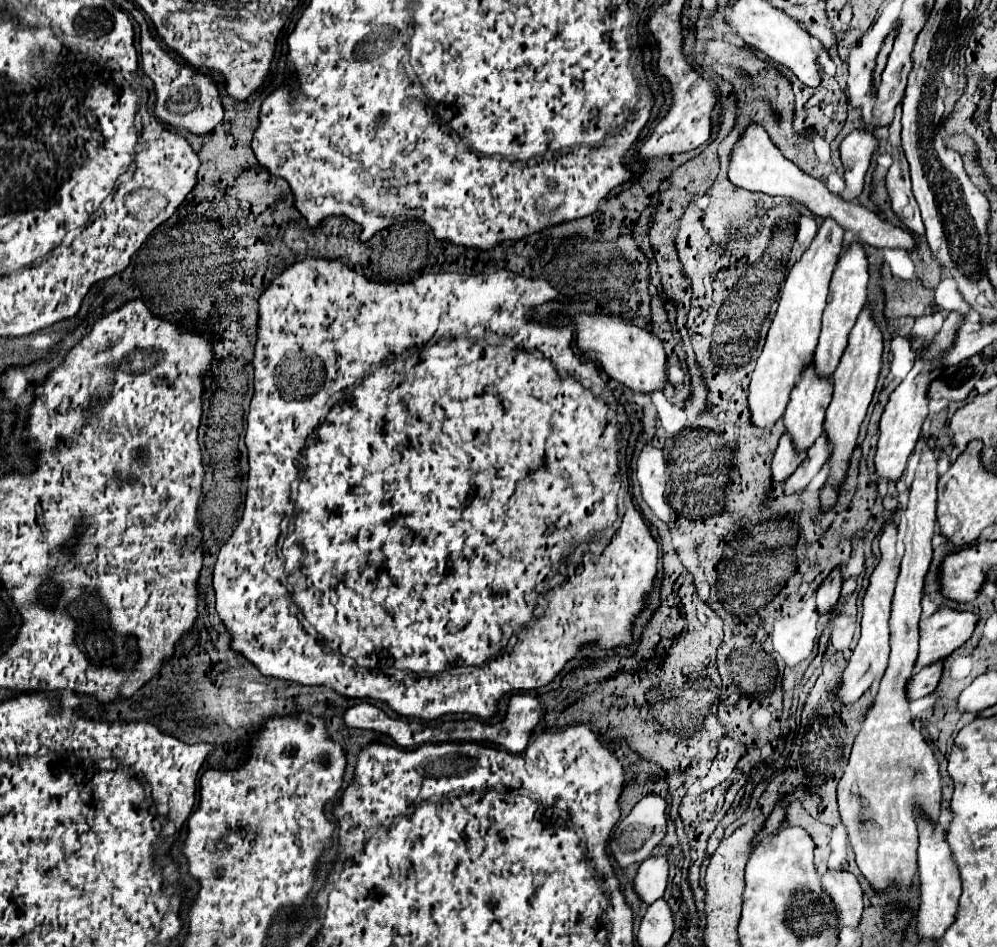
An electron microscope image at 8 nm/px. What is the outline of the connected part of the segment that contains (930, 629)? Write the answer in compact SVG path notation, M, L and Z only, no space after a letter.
M941 607L931 617L921 619L915 671L921 671L961 647L971 637L977 619L979 617L971 611L955 611L951 607Z

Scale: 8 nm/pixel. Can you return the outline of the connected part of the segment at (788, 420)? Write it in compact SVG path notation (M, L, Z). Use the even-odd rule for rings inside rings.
M813 365L803 373L803 377L797 381L795 389L791 391L791 401L787 405L787 411L783 415L783 423L787 429L787 435L791 437L795 451L807 451L817 437L823 433L823 421L825 421L825 411L827 405L831 403L831 393L833 393L833 385L831 379L821 379L815 375Z

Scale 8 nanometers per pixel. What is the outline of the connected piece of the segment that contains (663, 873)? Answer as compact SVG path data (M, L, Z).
M663 855L649 857L639 865L637 875L633 879L633 891L645 905L651 905L663 897L663 891L667 887L667 873L669 865Z

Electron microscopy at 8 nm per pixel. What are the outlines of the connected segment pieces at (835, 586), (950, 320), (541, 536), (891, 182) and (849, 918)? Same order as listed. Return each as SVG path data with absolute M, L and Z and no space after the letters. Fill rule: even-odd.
M839 569L831 571L829 577L819 585L817 589L817 611L819 613L831 613L837 605L837 599L839 599L839 591L841 591L841 573Z
M949 313L941 331L927 345L923 355L917 357L913 369L901 381L901 385L891 393L891 397L889 397L885 409L883 409L883 415L881 415L881 423L879 423L879 439L877 439L877 453L875 453L875 473L877 473L879 479L899 481L899 477L903 475L903 471L907 467L907 459L913 453L915 443L921 435L921 425L927 417L927 387L943 369L937 359L939 359L941 353L947 351L947 347L951 347L953 339L955 339L959 319L961 319L959 313Z
M307 257L307 259L303 259L303 261L299 261L299 263L295 263L295 265L291 265L291 267L289 267L289 269L285 269L285 271L283 271L283 273L281 273L281 275L279 275L279 277L275 277L275 279L273 279L273 281L271 281L271 285L269 285L269 287L267 287L267 291L265 291L265 293L263 293L263 295L261 295L261 299L259 299L259 315L261 315L261 319L259 319L259 331L257 331L257 345L255 345L255 359L253 359L253 367L255 367L255 395L253 395L253 401L251 401L251 407L249 407L249 415L247 415L247 435L245 435L245 445L247 445L247 451L249 451L249 455L247 455L247 457L249 457L249 477L247 477L247 495L245 495L245 509L243 509L243 517L241 517L241 523L239 523L239 525L237 525L237 529L235 529L235 533L233 533L233 535L231 535L231 539L229 539L229 541L227 541L227 543L225 543L225 545L223 545L223 547L221 547L221 551L219 551L219 559L217 559L217 563L215 563L215 567L213 567L213 589L215 589L215 599L217 599L217 601L215 601L215 605L217 605L217 613L219 613L219 617L221 617L221 621L223 621L223 623L225 623L225 627L227 627L227 629L229 629L229 633L231 633L231 647L233 647L233 649L235 649L235 651L237 651L237 653L241 653L241 655L243 655L243 657L245 657L245 659L249 659L249 661L251 661L251 663L253 663L253 665L255 665L255 667L257 667L257 669L259 669L259 671L261 671L261 673L263 673L263 675L267 675L267 677L279 677L279 679L287 679L287 681L295 681L295 683L301 683L301 685L327 685L327 687L329 687L329 689L335 689L335 691L337 691L337 693L341 693L341 695L345 695L345 697L351 697L351 699L379 699L379 701L385 701L385 703L389 703L389 705L391 705L391 709L393 709L393 711L397 711L397 713L399 713L399 715L405 715L405 717L421 717L421 719L425 719L425 721L429 721L429 719L437 719L437 717L441 717L441 715L447 715L447 713L469 713L469 715L477 715L477 717L483 717L483 719L489 719L489 717L491 717L491 715L493 715L493 713L495 713L495 705L497 705L497 701L499 701L499 699L501 699L501 697L503 697L503 695L507 695L507 693L509 693L509 695L511 695L511 693L515 693L515 691L519 691L519 689L539 689L539 687L543 687L543 685L547 685L547 683L549 683L549 681L551 681L551 679L553 679L553 677L555 677L555 675L557 675L557 673L559 673L559 671L561 671L561 669L563 669L563 665L565 665L565 663L567 663L567 661L569 661L569 659L573 659L573 657L575 657L575 655L577 655L577 651L579 651L579 647L581 647L581 645L583 645L583 643L589 643L589 641L595 641L595 643L597 643L597 645L599 645L599 647L615 647L615 645L629 645L629 643L631 643L631 621L633 621L633 619L635 619L635 615L637 615L637 613L639 613L639 611L641 611L641 607L643 607L643 597L645 597L645 593L647 593L647 591L649 591L649 589L651 589L651 587L653 587L653 577L655 577L655 573L657 573L657 551L659 551L659 545L657 545L657 541L655 541L655 539L653 539L653 537L651 537L651 533L649 533L649 527L647 527L647 525L645 525L645 521L643 521L643 517L639 517L639 511L637 511L637 509L635 509L635 513L625 513L625 517L623 517L623 523L621 523L621 527L619 527L619 529L617 529L617 531L615 531L615 535L613 535L613 539L611 539L611 543L609 543L609 545L607 545L607 547L605 547L605 551L603 551L603 553L601 553L601 555L595 555L595 553L591 553L591 551L585 551L585 553L583 553L583 557L581 557L581 563L579 563L579 564L578 564L578 565L577 565L577 567L576 567L576 566L572 566L572 565L568 565L568 566L567 566L567 575L565 575L565 577L563 577L563 581L561 581L561 585L555 585L555 587L553 587L553 589L551 589L551 593L547 593L547 613L543 613L543 615L539 615L539 617L533 617L533 607L535 607L535 597L537 597L537 593L545 593L545 591L547 591L547 589L549 589L549 587L547 587L547 583L549 583L549 579L551 579L551 577L553 577L553 575L555 575L555 573L557 573L557 565L559 565L559 563L565 563L565 561L567 561L567 557L569 557L569 555L571 555L571 553L573 553L573 547L575 547L575 545L577 545L577 543L589 543L589 541L591 541L591 539L593 539L593 531L597 531L597 529L601 529L601 527L605 527L605 525L609 525L609 523L613 523L613 521L615 521L615 517L617 517L617 491L619 491L619 485L621 485L621 481L619 481L619 461L617 461L617 451L619 451L619 449L617 449L617 433L619 433L619 429L617 429L617 419L615 419L615 413L613 413L613 411L617 411L617 401L615 401L615 397L613 397L613 395L611 395L611 391L609 391L609 389L607 389L607 383L606 383L606 382L605 382L605 381L603 381L603 379L602 379L602 378L601 378L601 376L600 376L600 375L599 375L599 370L598 370L598 368L597 368L597 366L596 366L596 365L595 365L595 364L597 364L597 363L595 363L595 361L591 361L591 360L590 360L590 362L589 362L589 361L587 361L587 360L586 360L586 359L584 359L584 360L583 360L583 359L581 359L581 357L577 357L577 355L575 355L575 353L573 353L573 349L571 349L571 329L567 329L567 327L553 327L553 325L541 325L541 323L535 323L535 321L531 321L531 319L529 319L529 317L531 317L531 313L529 313L529 309L531 309L531 307L537 307L537 305L541 305L541 303L545 303L545 301L561 301L561 303L565 303L565 297L561 297L561 295L559 295L559 293L557 293L557 291L555 291L555 289L553 289L553 287L551 287L551 285L549 285L549 283L547 283L547 281L543 281L543 279L527 279L527 277L521 277L521 275L515 275L515 273L511 273L511 271L495 271L495 273L481 273L481 275L461 275L461 273L439 273L439 275L423 275L423 277L419 277L419 279L415 279L415 281L411 281L411 283L371 283L371 281L367 281L367 279L365 279L365 277L363 277L363 275L357 275L357 273L355 273L355 271L351 271L351 269L349 269L349 267L347 267L347 265L343 265L343 263L339 263L339 261L327 261L327 259L313 259L313 257ZM575 377L577 377L577 378L578 378L578 379L580 379L580 381L581 381L581 383L583 383L583 381L585 381L585 380L589 380L589 379L590 379L590 381L585 381L585 383L587 383L587 385L589 385L589 387L590 387L590 389L591 389L591 391L593 391L593 393L595 393L595 395L593 395L593 393L591 393L591 391L589 391L589 389L587 389L587 387L583 387L583 385L581 385L581 383L579 383L579 381L577 381L577 379L575 379ZM315 429L317 429L317 433L315 433L315 441L313 441L313 439L309 439L309 447L307 447L307 453L305 453L305 457L307 457L307 463L305 463L305 469L303 469L303 477L301 477L301 485L299 485L299 493L297 493L297 499L295 499L295 529L293 529L293 533L289 533L289 535L287 535L287 539L285 539L285 541L283 541L283 555L285 555L285 569L287 569L287 575L289 575L289 581L291 581L291 589L293 589L293 599L291 599L291 593L287 593L287 589L283 589L283 585L279 585L279 576L280 576L280 575L281 575L281 574L283 574L283 573L284 573L284 568L283 568L283 562L284 562L284 561L283 561L283 560L282 560L282 559L279 559L279 557L277 557L277 551L275 551L275 549L277 549L277 541L278 541L278 539L279 539L279 535L281 535L281 527L279 527L279 525L281 525L281 521L283 521L283 517L285 517L285 515L287 515L287 511L289 511L289 505L291 505L291 483L293 483L293 481L295 481L295 477L297 477L297 475L299 475L299 467L297 467L297 463L299 463L299 457L301 457L301 451L303 451L303 447L305 447L305 441L307 441L307 437L309 437L309 433L313 433L313 431L315 431ZM293 601L295 601L295 605L297 605L297 607L299 607L299 609L301 609L301 611L303 611L303 615L305 615L305 619L307 619L307 621L309 621L309 623L311 623L311 625L313 625L313 627L315 627L315 629L317 629L317 631L319 631L319 635L321 635L321 637L323 637L323 639L325 639L325 641L327 641L327 645L329 645L329 647L331 647L331 649L333 649L333 651L341 651L341 653L343 653L343 655L349 655L349 657L353 657L353 659L355 659L355 661L357 661L357 665L361 665L361 667L367 667L367 669L373 669L373 667L379 667L379 669L385 669L385 667L387 667L387 665L393 665L393 667L397 667L397 669L403 669L403 671L413 671L413 673L431 673L431 675L433 675L433 673L439 673L439 671L445 671L445 669L449 669L449 667L455 667L455 665L467 665L467 667L455 667L455 669L449 669L449 673L439 673L439 675L435 675L435 677L429 677L429 675L421 675L421 677L411 677L411 675L405 675L405 681L397 681L397 679L395 679L395 677L393 677L393 675L383 675L383 673L359 673L359 671L355 671L355 669L353 669L353 667L349 667L349 659L347 659L347 657L339 657L339 653L327 653L327 649L323 649L323 645L321 645L321 641L319 641L319 639L313 639L313 637L309 637L309 635L307 635L307 633L305 633L305 629L303 629L303 625L301 625L301 623L299 623L299 619L297 619L297 615L293 615L293 613L291 613L291 605L293 605ZM515 633L517 633L517 645L513 645L513 649L511 649L511 651L509 651L509 653L503 653L503 655L501 655L501 657L497 657L497 659L491 659L491 661L487 661L487 659L489 659L489 657L493 657L493 655L495 655L495 653L497 653L497 651L499 651L499 649L501 649L501 647L505 647L505 645L507 645L507 641L509 641L509 637L511 637L511 635L515 635Z
M899 103L899 109L895 111L895 117L893 117L891 125L889 125L887 149L889 149L891 157L893 157L893 165L889 167L885 183L887 183L887 193L891 197L891 207L893 207L893 213L897 215L897 219L915 237L923 237L925 229L923 229L923 223L921 223L919 207L917 207L917 201L915 201L915 197L911 193L909 163L907 163L903 147L901 147L901 121L899 121L899 113L901 113L901 103Z
M825 869L821 883L837 907L839 927L855 929L863 911L863 891L857 877L845 869Z

